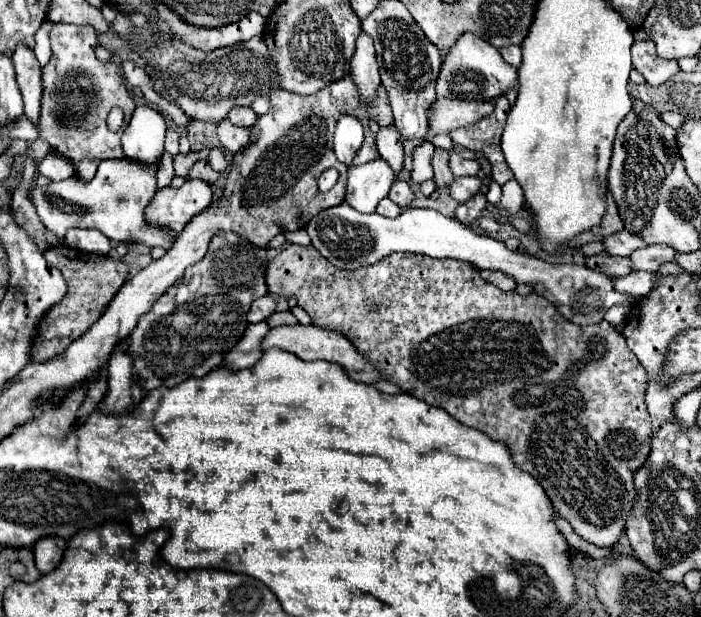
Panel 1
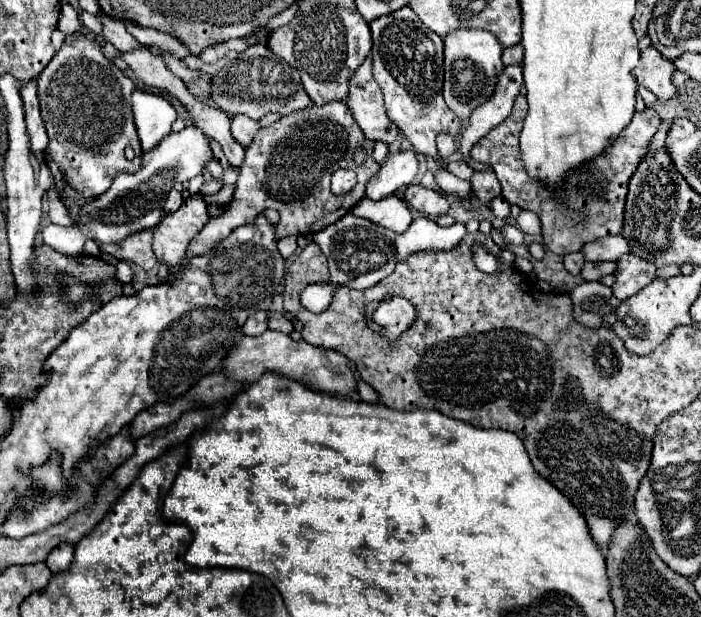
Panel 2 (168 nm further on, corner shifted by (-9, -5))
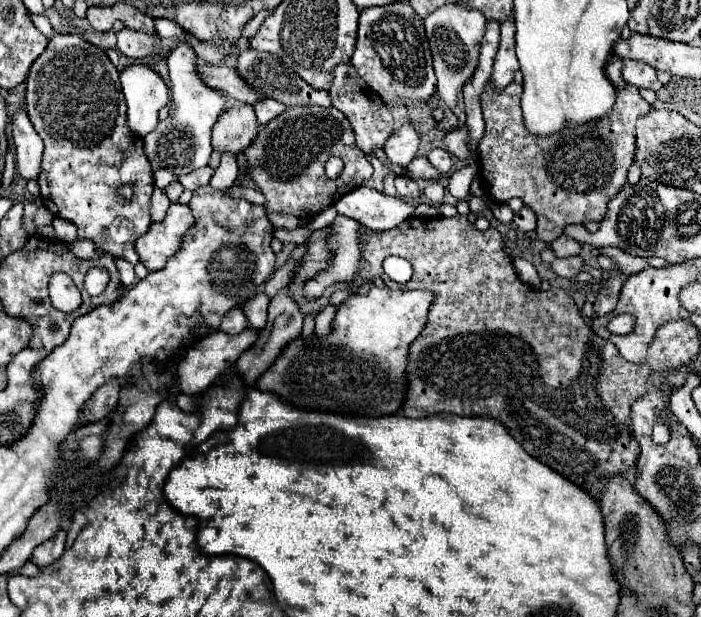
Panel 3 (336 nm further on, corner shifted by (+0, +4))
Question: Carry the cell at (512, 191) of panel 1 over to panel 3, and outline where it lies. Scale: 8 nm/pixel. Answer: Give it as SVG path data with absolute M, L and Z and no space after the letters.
M524 206L520 212L516 212L516 216L514 216L514 226L516 226L518 230L522 230L522 232L534 230L534 228L536 228L536 214L534 214L528 206Z

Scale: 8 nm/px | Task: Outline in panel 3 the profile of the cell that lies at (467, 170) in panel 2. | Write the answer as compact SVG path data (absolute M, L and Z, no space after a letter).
M434 148L434 150L430 150L428 162L430 162L440 174L446 174L446 172L452 170L452 158L450 158L450 154L448 154L444 148Z

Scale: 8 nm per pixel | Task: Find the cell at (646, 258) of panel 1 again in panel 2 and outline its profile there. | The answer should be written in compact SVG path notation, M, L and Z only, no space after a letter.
M631 253L623 255L623 259L617 261L613 295L619 301L625 301L631 295L635 295L637 291L641 291L655 277L657 277L655 263L647 263L647 259L639 259L637 255L631 255Z

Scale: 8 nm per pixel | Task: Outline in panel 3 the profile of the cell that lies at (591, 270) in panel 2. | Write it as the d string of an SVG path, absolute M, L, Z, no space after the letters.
M568 256L568 258L556 258L550 266L552 266L554 274L558 274L562 278L576 278L582 264L584 262L582 262L580 256Z

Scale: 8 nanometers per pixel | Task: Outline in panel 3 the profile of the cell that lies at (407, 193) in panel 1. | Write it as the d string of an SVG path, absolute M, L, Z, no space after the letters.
M396 176L396 190L400 192L402 198L418 198L420 196L416 180L412 180L408 176Z

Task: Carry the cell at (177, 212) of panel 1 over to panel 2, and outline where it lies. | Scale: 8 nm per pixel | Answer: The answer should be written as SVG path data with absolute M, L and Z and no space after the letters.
M203 195L187 197L175 213L167 213L153 229L153 251L157 259L169 267L179 265L189 241L209 219L209 205Z

